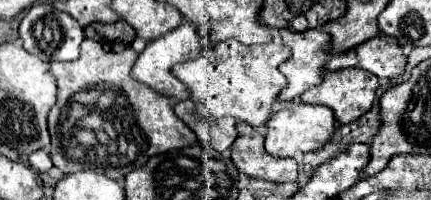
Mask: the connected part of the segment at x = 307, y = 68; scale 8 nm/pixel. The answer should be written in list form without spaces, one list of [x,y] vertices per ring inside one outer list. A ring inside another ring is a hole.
[[[282,28],[280,36],[282,36],[284,44],[292,48],[292,58],[280,66],[280,72],[288,80],[288,86],[282,90],[280,100],[294,100],[296,96],[302,96],[302,92],[306,92],[308,88],[320,84],[322,74],[324,74],[324,64],[334,54],[334,48],[332,48],[332,42],[330,42],[332,38],[322,28],[304,30],[304,32],[292,32],[292,28]]]

